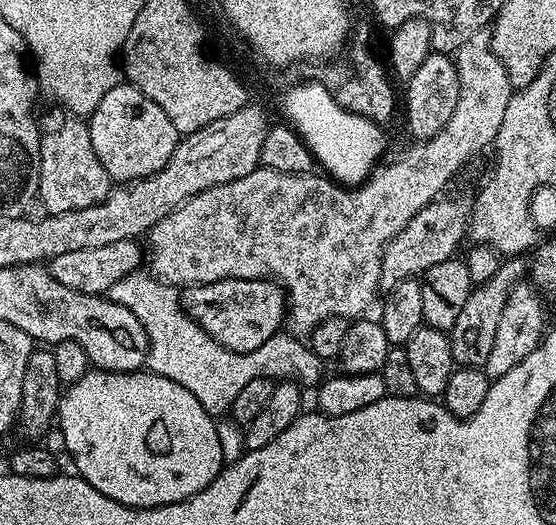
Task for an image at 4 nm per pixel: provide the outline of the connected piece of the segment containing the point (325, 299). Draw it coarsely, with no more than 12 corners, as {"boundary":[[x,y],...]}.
{"boundary":[[458,46],[431,140],[357,187],[265,166],[150,228],[171,286],[277,281],[298,338],[369,313],[382,255],[472,156],[512,85]]}

